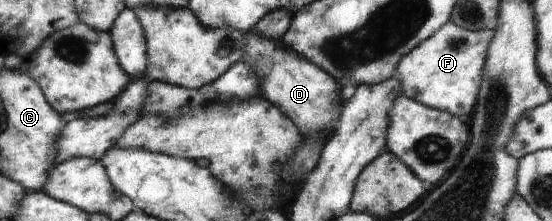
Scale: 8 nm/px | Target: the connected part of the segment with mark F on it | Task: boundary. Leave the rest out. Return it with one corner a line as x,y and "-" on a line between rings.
448,21
434,36
402,56
394,76
402,84
402,93
416,102
458,117
471,116
481,92
481,80
488,60
494,28
471,31

